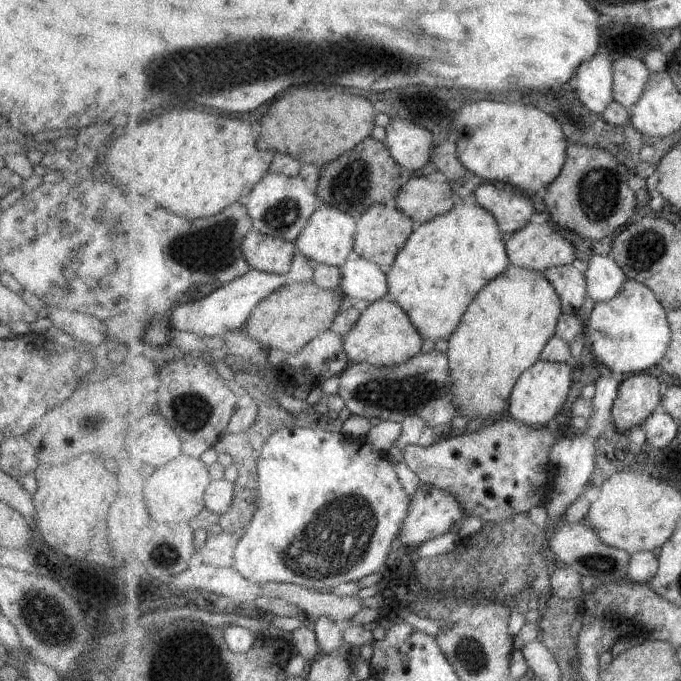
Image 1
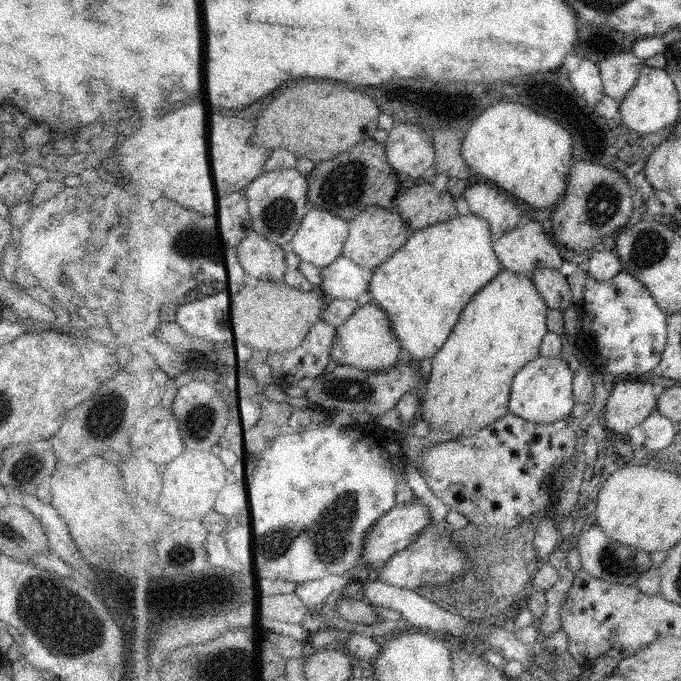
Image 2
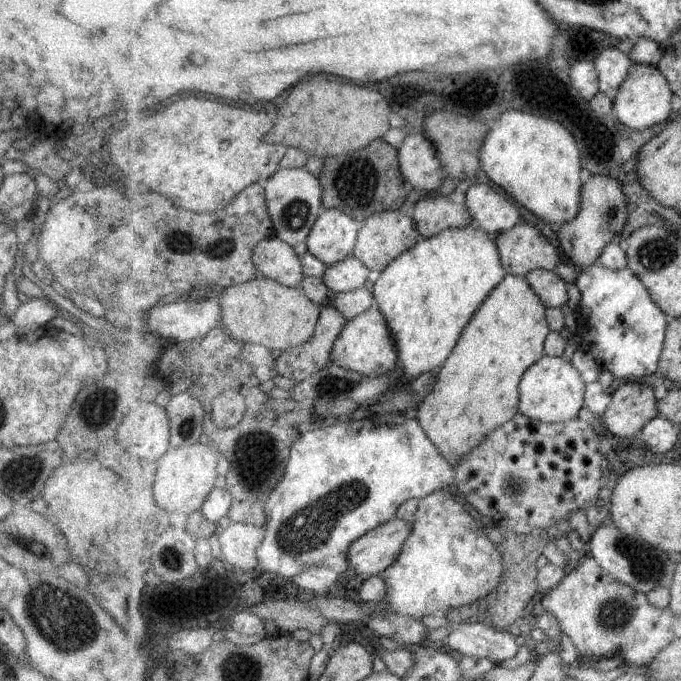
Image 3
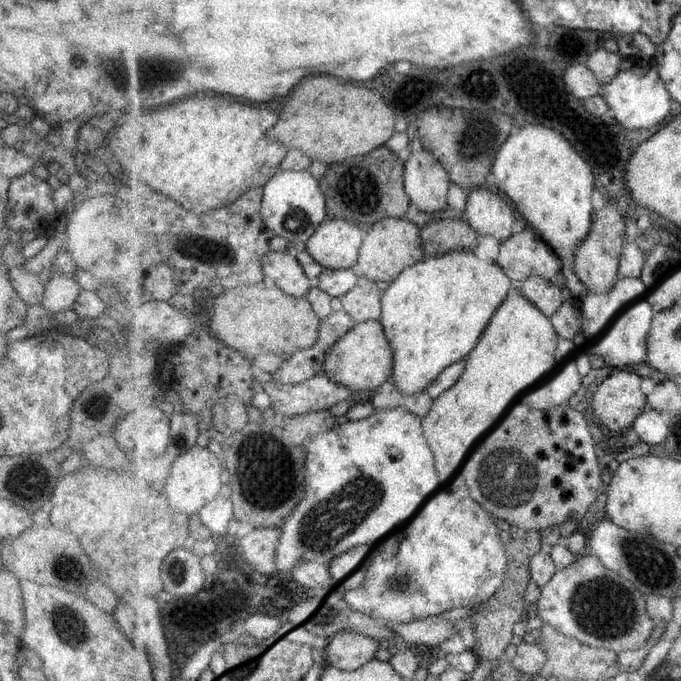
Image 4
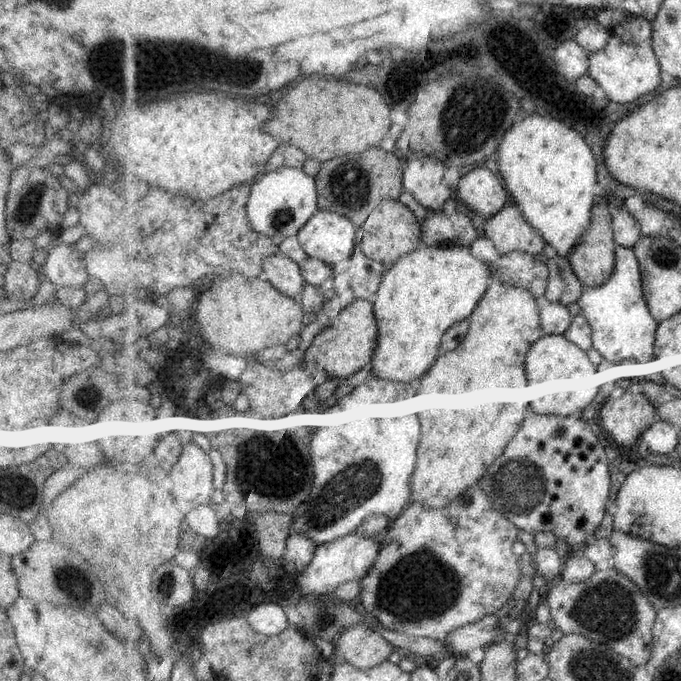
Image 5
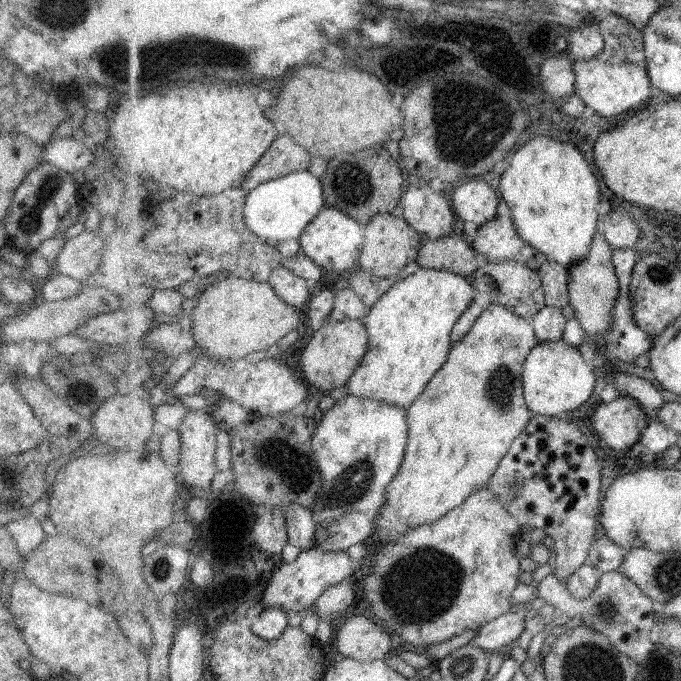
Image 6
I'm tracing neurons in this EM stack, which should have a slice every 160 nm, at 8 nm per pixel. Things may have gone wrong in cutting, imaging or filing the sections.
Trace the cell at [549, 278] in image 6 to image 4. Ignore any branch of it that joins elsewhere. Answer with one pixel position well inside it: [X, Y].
[568, 322]

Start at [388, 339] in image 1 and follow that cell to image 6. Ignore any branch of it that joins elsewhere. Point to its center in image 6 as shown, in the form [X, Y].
[337, 350]

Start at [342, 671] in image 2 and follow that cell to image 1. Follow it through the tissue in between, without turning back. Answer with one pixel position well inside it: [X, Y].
[330, 674]

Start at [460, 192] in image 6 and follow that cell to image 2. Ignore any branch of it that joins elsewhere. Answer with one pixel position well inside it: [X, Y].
[483, 199]

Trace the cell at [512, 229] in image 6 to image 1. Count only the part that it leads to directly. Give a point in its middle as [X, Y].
[537, 246]

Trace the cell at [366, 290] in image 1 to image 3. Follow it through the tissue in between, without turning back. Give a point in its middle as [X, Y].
[347, 276]

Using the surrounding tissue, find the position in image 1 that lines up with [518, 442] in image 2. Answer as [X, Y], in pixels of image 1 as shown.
[524, 442]

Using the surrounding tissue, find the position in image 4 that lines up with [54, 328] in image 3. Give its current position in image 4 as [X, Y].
[56, 331]

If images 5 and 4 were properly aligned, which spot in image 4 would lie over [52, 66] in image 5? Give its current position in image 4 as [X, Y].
[58, 72]

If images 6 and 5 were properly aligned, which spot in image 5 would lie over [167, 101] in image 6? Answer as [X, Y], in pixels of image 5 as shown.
[164, 102]

